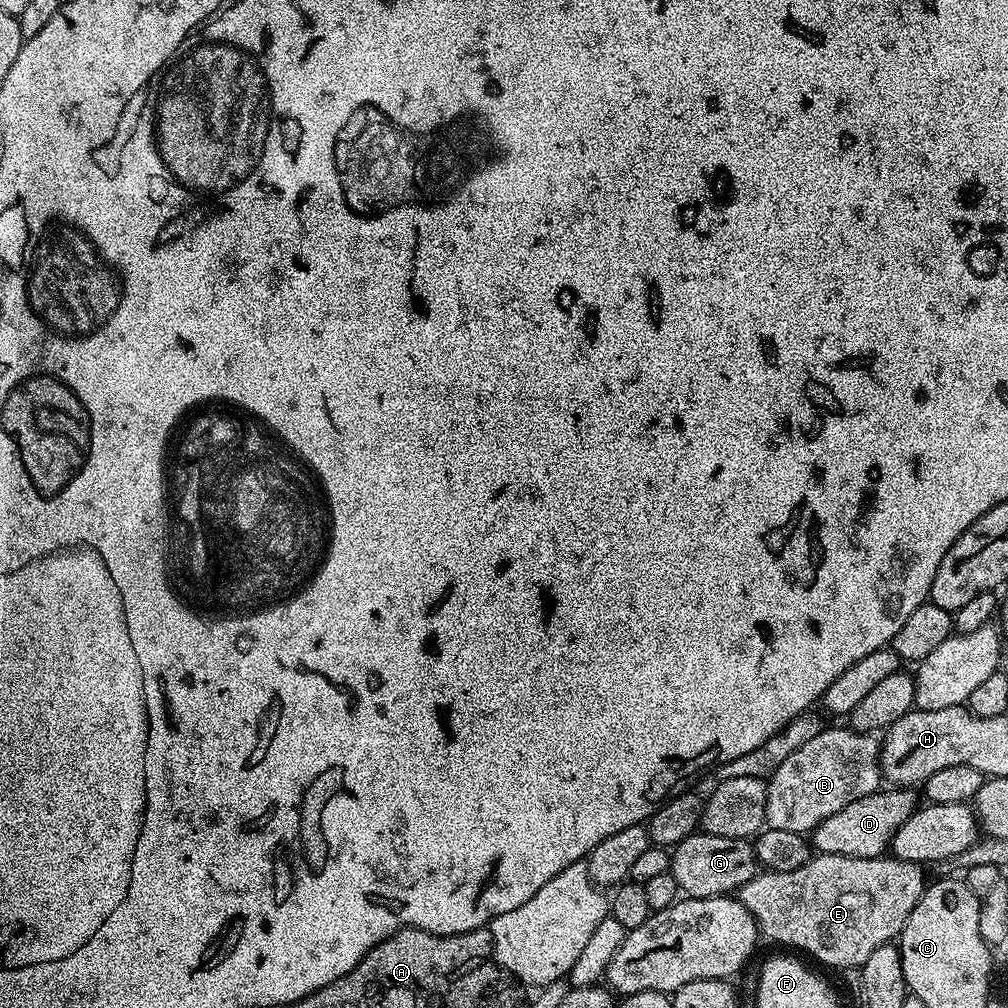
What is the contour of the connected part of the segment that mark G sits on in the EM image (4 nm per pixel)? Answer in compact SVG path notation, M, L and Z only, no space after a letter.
M700 830L671 849L670 871L685 897L697 900L736 894L758 875L756 850L747 839L716 837Z

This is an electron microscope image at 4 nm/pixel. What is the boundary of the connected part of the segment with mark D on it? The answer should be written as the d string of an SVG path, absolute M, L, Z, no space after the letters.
M881 790L866 798L850 802L838 814L830 814L811 833L810 840L815 851L830 856L853 856L854 858L874 858L889 851L894 834L901 828L918 807L915 791Z

